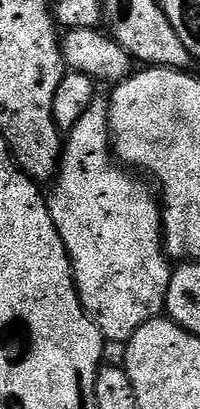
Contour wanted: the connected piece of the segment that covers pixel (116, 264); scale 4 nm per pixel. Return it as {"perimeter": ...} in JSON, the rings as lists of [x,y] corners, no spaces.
{"perimeter":[[[97,99],[93,101],[90,107],[86,107],[82,119],[78,119],[76,126],[67,134],[60,154],[60,172],[54,178],[54,184],[51,186],[51,188],[53,187],[52,197],[50,193],[47,202],[50,215],[54,219],[54,227],[58,227],[58,235],[66,247],[69,259],[72,261],[72,274],[76,280],[76,289],[80,292],[80,302],[82,303],[84,312],[100,328],[100,333],[104,336],[105,342],[112,343],[112,341],[120,341],[120,343],[126,343],[134,335],[134,331],[138,331],[138,327],[142,327],[142,323],[151,321],[152,318],[159,317],[165,312],[166,291],[170,287],[170,279],[172,278],[174,265],[166,252],[166,246],[164,244],[164,214],[157,194],[155,192],[152,194],[142,182],[135,181],[131,177],[133,174],[127,168],[119,167],[120,169],[108,169],[108,153],[110,157],[110,124],[108,122],[108,105],[105,102],[102,103],[102,101]]]}

